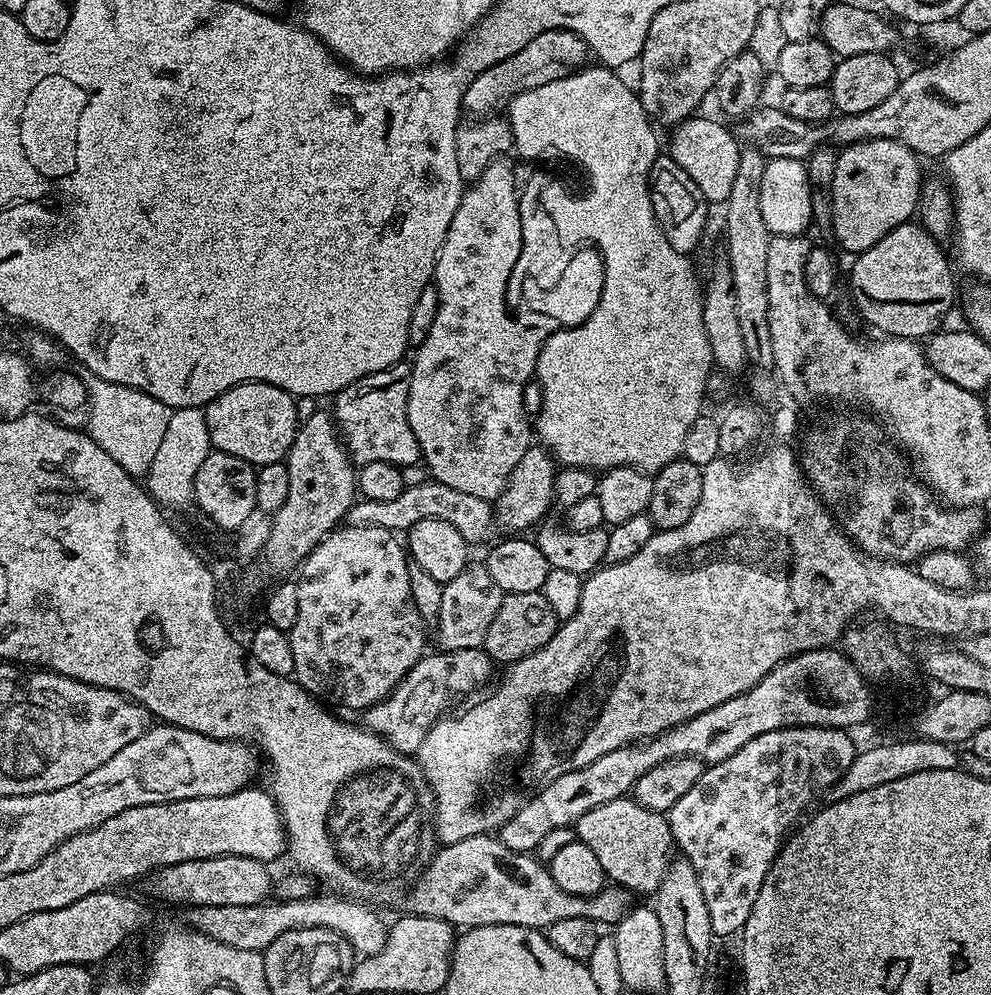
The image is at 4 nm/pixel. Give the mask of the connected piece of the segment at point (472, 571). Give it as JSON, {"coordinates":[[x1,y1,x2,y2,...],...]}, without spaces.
{"coordinates":[[469,563,468,567,458,574,458,578,450,578,442,590,442,606,438,609,438,618,434,625,436,640,446,652,454,650,470,650,483,648,486,630,490,630,490,622,494,622,494,614,498,614,498,606,502,606,506,593,490,578,487,563]]}

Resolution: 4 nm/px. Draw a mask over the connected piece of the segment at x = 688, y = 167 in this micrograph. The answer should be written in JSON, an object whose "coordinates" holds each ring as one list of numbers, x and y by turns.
{"coordinates":[[697,114,691,120,684,120,683,123,673,127,672,149,670,155,690,178,694,178,698,190,707,198,709,205,720,206,730,198,730,189,734,178,738,174,738,158,742,147,741,141,724,124,716,120,707,120,703,114]]}

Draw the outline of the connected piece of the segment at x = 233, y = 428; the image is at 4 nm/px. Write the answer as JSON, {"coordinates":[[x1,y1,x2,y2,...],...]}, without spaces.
{"coordinates":[[239,384,226,390,204,408,213,449,234,454,234,458,242,458,253,466,281,463,296,437,295,402,295,396,269,384]]}

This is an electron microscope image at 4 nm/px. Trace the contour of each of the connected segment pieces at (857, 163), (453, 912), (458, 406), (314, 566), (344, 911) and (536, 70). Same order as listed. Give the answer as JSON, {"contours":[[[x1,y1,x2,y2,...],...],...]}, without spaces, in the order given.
{"contours":[[[863,140,849,144,836,157,832,201,835,243,851,254,866,251,890,230,909,223,922,199,922,179,916,153,896,140]],[[488,835,471,836,462,838,462,842,443,845,407,893,407,911,414,916,444,920,460,930,478,926,526,926,547,930,561,918,590,918,594,922,615,926,634,906,633,893,619,886,605,886,593,896,566,894,535,855,510,850,495,835]],[[503,159,495,160,494,163,468,187,465,187,463,196,460,197,460,205,454,214,454,222,450,222,450,230,446,230,446,238,442,242,442,250,436,259,436,274,434,287,438,294,438,314,434,314,434,322,426,334,426,338,415,349,416,361,410,364,410,390,408,391,408,421,410,430,414,430,414,438,418,438,418,446,422,457,423,467,431,479,442,482,454,490,462,490,466,494,474,494,474,498,482,498,489,502,495,502,502,494,514,466,522,462,522,458,528,453,528,449,534,444,534,424,522,402,522,390,526,390,529,380,536,374,538,354,553,332,557,331,558,325,554,318,544,316,535,310,525,311,524,320,515,320,510,313,504,312,508,308,508,283,514,280,512,271,520,257,522,250,522,222,520,221,520,197,518,195,518,176,512,173,512,168]],[[353,524,340,526,336,531,331,532,322,543,314,546,312,553,304,559,298,569,300,580,295,581,298,590,298,622,294,622,290,633,294,650,294,679,311,696,315,696,321,702,327,702,329,705,341,704,344,708,370,709,380,700,385,700,400,684,402,677,419,662,421,656,425,655,424,631,426,631,426,625,414,606,414,598,410,598,410,574,408,573,410,557,405,545,401,541,399,544,396,540,399,539,387,528,354,526]],[[326,892,326,895,319,896,313,894,304,899,292,900,270,900,263,904,254,906,196,906,191,905,185,909,185,920,183,920,193,931,200,932,206,937,214,938,215,941,222,942,224,945,233,946,234,949,264,951,274,942,274,939,281,937,288,930,304,928,324,928,338,933,347,938,353,951,360,956,372,956,378,950,382,950,387,936,387,925,373,913,375,912,369,905,341,897,336,894]],[[562,30,544,31,533,41,528,42,522,50,504,60,506,78,498,78,500,72,498,66,488,67,476,75,474,82,467,87,466,94,463,95,462,110,474,118,484,118,497,113,505,109,518,94,581,71,585,67,584,62,589,58,588,47,580,36]]]}

